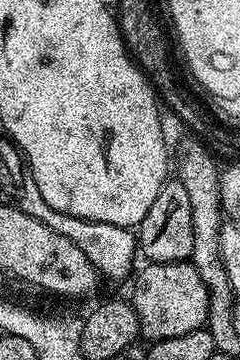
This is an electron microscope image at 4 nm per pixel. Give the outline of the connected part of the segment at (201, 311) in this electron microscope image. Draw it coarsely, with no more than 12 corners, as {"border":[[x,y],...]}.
{"border":[[147,261],[133,279],[141,337],[203,329],[210,293],[193,261]]}

